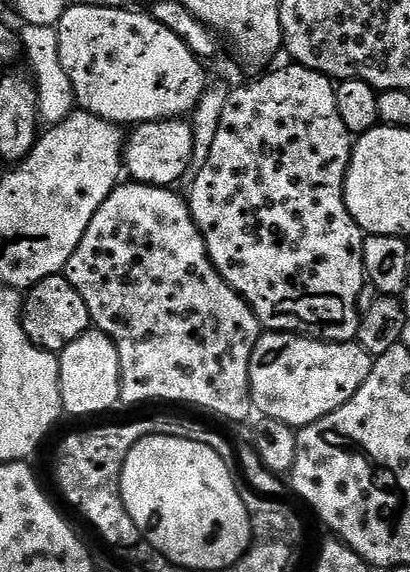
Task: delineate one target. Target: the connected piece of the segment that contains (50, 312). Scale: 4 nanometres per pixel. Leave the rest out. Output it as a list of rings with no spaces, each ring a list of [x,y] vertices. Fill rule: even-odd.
[[[63,273],[46,276],[31,290],[23,295],[24,311],[18,314],[18,320],[26,332],[26,336],[39,350],[48,350],[54,355],[59,355],[78,336],[82,336],[92,326],[90,308],[86,308],[86,300],[78,296],[74,284]]]

